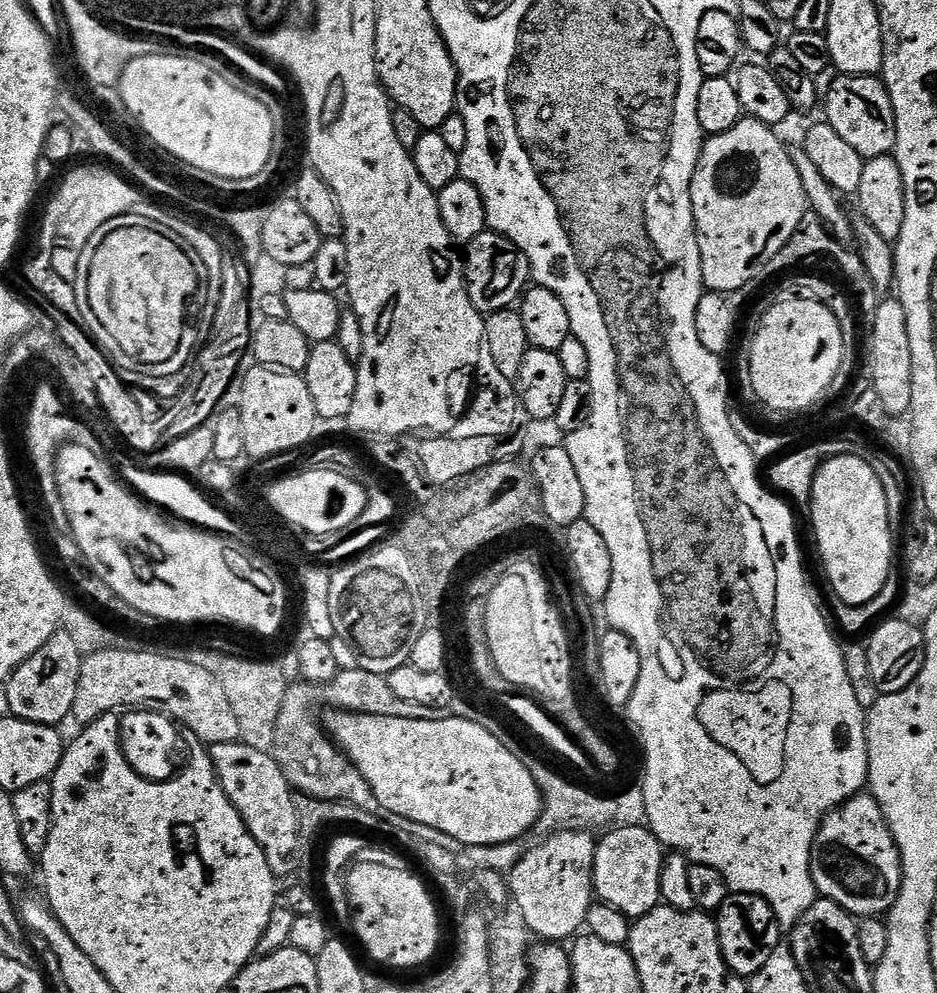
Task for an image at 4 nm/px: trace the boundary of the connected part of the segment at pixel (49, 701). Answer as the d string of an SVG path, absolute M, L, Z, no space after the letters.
M65 628L22 664L5 683L11 715L40 725L58 726L68 720L77 697L84 655Z

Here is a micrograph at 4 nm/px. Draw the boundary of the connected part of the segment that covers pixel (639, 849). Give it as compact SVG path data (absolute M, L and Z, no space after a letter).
M647 826L613 827L599 837L592 871L594 896L599 903L614 906L635 922L661 907L660 887L666 849Z

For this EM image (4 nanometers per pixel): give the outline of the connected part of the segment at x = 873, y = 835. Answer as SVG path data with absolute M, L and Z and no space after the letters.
M871 794L854 796L825 816L812 844L812 877L823 899L838 902L838 906L857 918L880 918L894 906L902 886L902 858L880 803Z

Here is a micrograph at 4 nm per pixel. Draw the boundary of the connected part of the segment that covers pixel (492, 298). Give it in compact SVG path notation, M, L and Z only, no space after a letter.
M491 230L478 234L474 242L467 244L463 262L464 280L468 283L470 302L474 302L474 306L481 314L511 309L523 297L532 280L532 271L522 250L518 250L514 242Z

